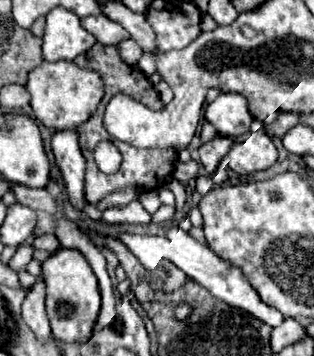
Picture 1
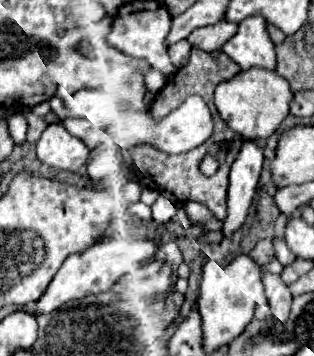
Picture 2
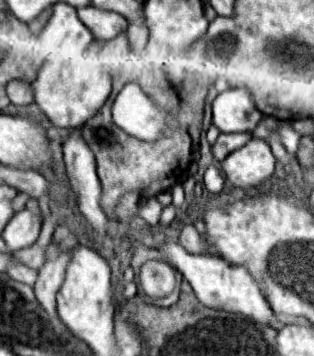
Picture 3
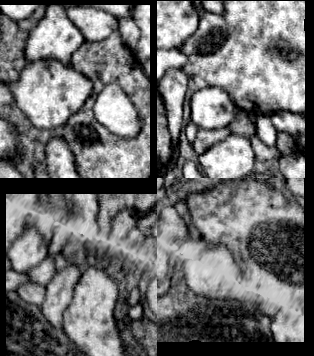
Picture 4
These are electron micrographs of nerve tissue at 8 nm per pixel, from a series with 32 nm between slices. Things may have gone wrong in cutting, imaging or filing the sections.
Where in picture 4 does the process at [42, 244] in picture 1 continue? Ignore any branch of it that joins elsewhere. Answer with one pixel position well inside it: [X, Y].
[76, 252]

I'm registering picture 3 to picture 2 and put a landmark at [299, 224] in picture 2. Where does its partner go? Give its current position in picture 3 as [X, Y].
[26, 212]

